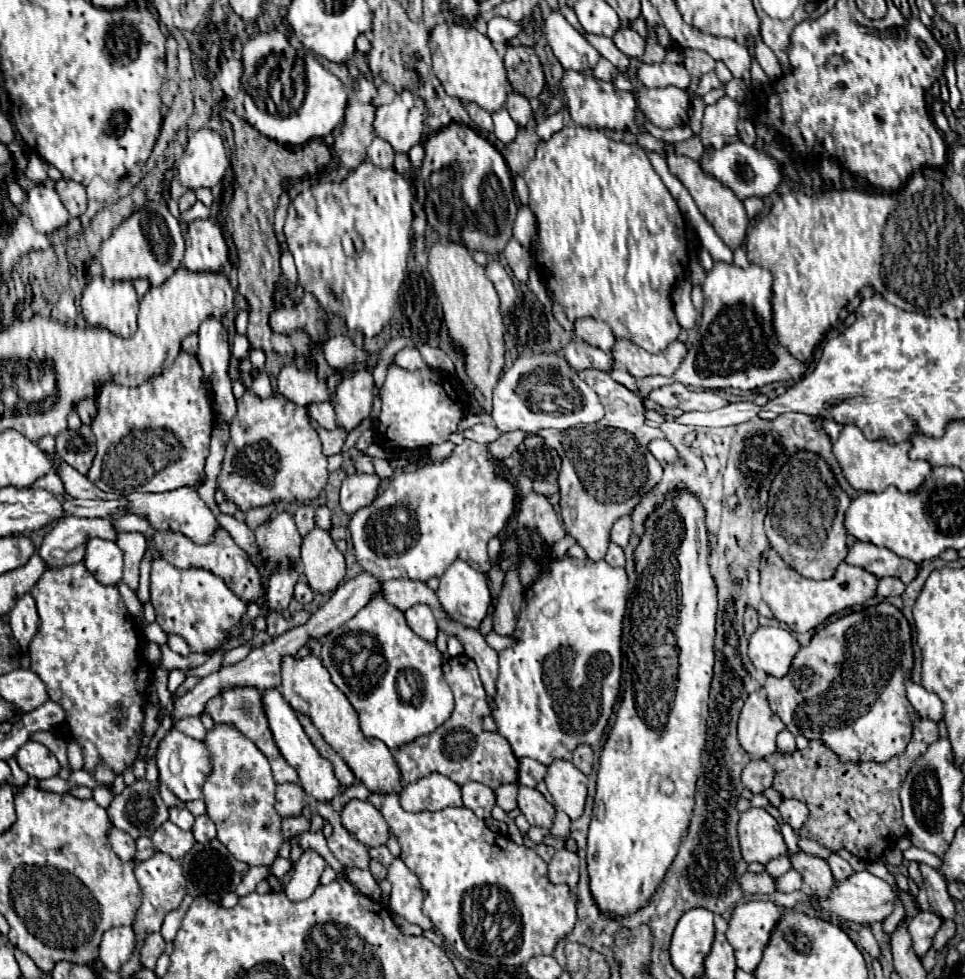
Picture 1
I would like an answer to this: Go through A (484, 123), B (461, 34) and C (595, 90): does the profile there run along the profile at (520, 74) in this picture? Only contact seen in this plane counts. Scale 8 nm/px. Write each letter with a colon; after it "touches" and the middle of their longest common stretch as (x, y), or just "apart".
A: apart
B: touches (506, 73)
C: apart

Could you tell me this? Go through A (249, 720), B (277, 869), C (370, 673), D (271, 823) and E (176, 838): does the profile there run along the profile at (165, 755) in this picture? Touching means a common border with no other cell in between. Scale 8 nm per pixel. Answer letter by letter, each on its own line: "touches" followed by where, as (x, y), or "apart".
A: apart
B: apart
C: apart
D: touches (208, 765)
E: apart

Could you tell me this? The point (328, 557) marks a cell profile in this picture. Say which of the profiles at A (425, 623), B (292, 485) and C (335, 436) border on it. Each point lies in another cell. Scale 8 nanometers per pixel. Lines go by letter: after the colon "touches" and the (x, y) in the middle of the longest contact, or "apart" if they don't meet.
A: apart
B: apart
C: apart

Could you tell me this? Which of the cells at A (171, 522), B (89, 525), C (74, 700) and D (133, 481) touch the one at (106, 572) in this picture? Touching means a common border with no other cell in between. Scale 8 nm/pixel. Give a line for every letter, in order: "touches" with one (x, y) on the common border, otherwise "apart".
A: apart
B: touches (94, 538)
C: touches (95, 575)
D: apart

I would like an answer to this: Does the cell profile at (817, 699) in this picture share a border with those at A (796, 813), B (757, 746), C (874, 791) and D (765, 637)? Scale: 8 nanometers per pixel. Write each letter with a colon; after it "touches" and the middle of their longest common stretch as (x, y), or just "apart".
A: apart
B: touches (771, 709)
C: touches (867, 761)
D: touches (789, 666)

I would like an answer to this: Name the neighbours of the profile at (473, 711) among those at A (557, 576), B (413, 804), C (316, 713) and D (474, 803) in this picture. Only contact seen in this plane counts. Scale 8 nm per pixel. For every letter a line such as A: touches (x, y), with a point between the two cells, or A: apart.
A: touches (509, 744)
B: touches (434, 772)
C: touches (397, 766)
D: touches (478, 782)

